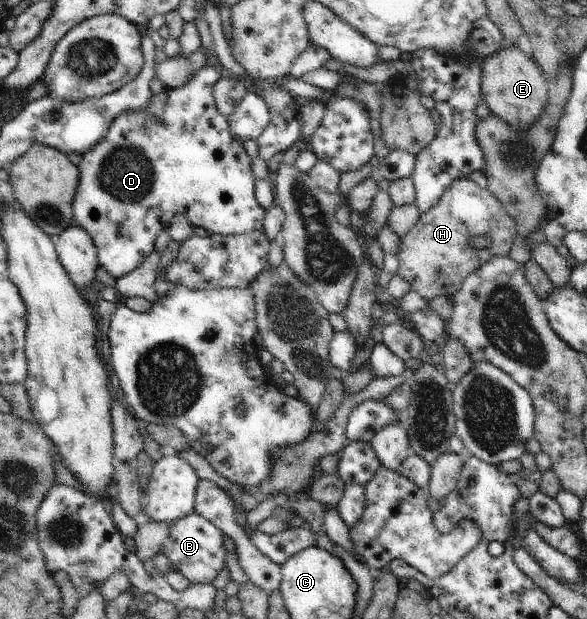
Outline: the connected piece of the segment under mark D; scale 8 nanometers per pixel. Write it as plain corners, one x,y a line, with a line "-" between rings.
204,66
198,70
182,88
167,89
161,94
152,96
148,108
144,112
124,112
118,116
110,126
104,140
90,152
83,155
78,166
80,181
72,204
73,222
72,225
82,228
92,240
97,250
99,267
105,272
112,274
114,278
122,278
133,272
152,254
156,238
169,228
170,222
177,216
182,215
193,227
202,227
211,235
234,235
245,234
253,231
262,231
266,211
260,207
255,198
256,178
252,172
252,159
246,153
242,143
238,142
228,126
228,119
218,112
214,101
214,86
224,72
212,66

